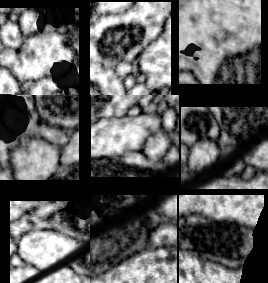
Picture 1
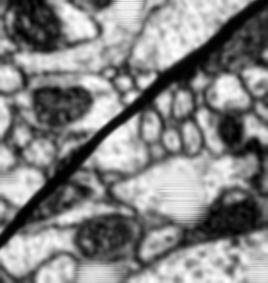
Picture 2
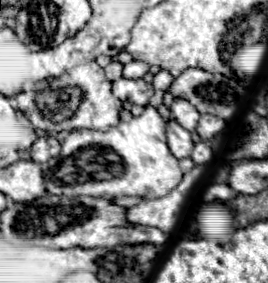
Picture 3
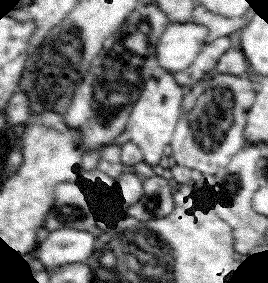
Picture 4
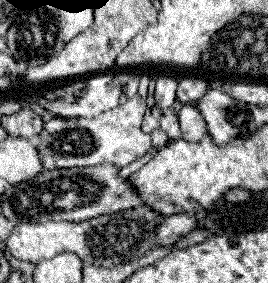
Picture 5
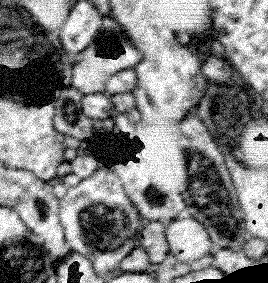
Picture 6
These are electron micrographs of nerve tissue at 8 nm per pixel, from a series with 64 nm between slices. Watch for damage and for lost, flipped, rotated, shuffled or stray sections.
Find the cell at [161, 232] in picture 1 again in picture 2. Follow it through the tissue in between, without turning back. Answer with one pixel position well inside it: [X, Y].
[164, 238]

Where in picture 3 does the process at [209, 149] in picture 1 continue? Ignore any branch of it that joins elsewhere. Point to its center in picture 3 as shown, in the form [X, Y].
[185, 113]

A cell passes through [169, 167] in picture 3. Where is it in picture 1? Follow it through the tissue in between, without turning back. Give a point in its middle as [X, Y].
[109, 137]

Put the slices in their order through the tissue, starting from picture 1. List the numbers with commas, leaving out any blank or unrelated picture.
1, 4, 6, 5, 2, 3

